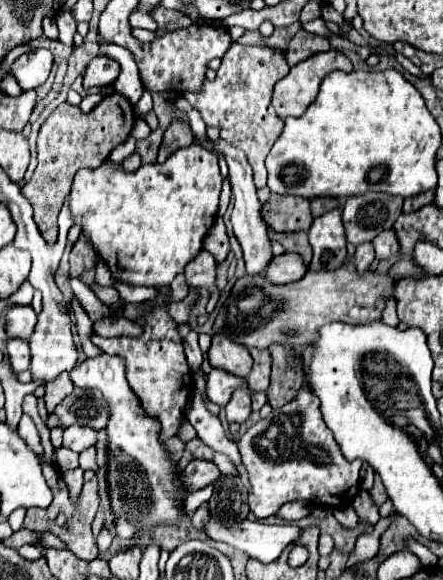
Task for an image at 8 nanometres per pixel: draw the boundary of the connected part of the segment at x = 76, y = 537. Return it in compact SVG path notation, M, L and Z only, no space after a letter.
M28 394L27 397L25 397L25 401L22 403L22 410L31 415L31 419L35 421L37 431L39 431L39 435L41 435L41 445L43 445L43 451L45 451L45 453L39 455L39 459L41 459L43 475L45 475L45 479L47 479L47 483L49 483L49 489L53 489L53 495L55 495L55 497L53 497L53 503L51 503L47 509L31 507L31 509L27 511L25 527L27 527L27 529L33 529L33 531L41 531L41 533L49 531L49 533L57 535L59 539L65 541L67 549L73 551L79 559L91 561L91 559L97 557L97 545L95 545L95 539L93 539L93 535L91 535L91 521L93 521L93 517L95 517L95 513L97 513L97 507L99 507L99 501L97 501L97 479L87 481L87 483L83 485L83 489L81 489L79 499L71 503L69 487L67 487L67 483L63 481L57 465L51 461L51 457L53 457L53 445L51 445L51 441L49 441L49 427L47 427L47 425L43 423L43 419L39 417L37 398L34 394Z

